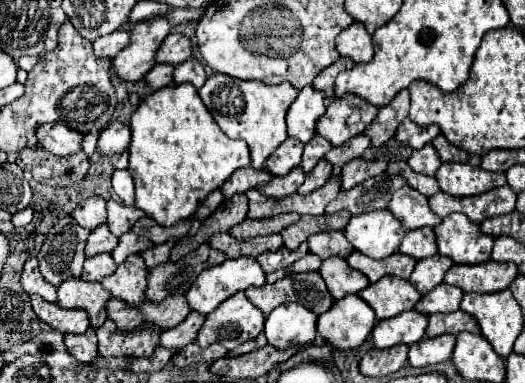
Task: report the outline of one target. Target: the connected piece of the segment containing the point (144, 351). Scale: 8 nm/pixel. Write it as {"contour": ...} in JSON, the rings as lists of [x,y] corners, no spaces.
{"contour":[[[108,319],[102,327],[96,329],[98,337],[98,351],[104,357],[120,357],[120,355],[148,355],[158,347],[158,329],[134,329],[134,331],[120,331]]]}

